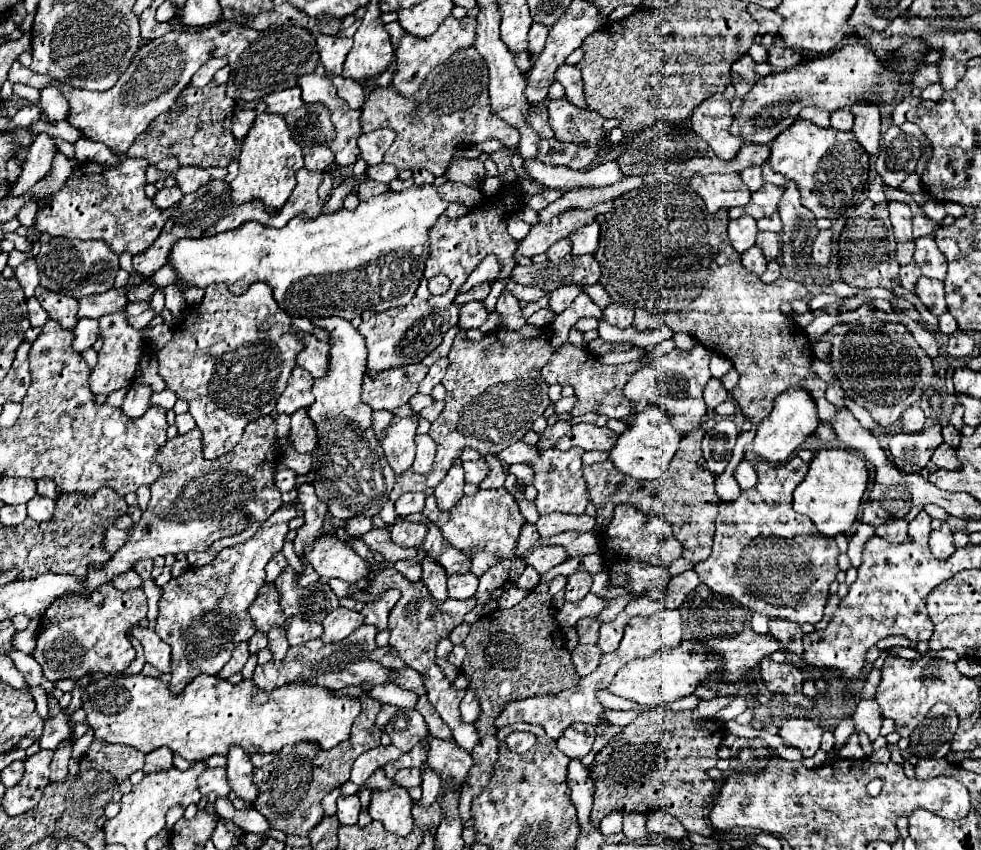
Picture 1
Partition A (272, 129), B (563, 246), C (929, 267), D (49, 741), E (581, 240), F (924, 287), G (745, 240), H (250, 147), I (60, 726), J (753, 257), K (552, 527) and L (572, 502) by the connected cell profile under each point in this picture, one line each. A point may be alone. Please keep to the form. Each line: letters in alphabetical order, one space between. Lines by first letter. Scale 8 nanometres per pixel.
A H
B
C
D I
E
F
G
J
K
L

